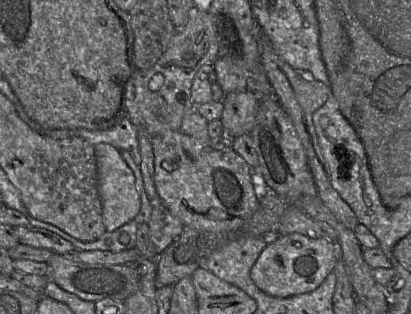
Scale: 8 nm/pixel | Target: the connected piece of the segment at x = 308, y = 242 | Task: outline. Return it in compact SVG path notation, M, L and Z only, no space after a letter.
M299 233L277 236L260 253L250 277L266 294L287 298L315 290L333 272L338 258L338 243L325 238L309 238Z

